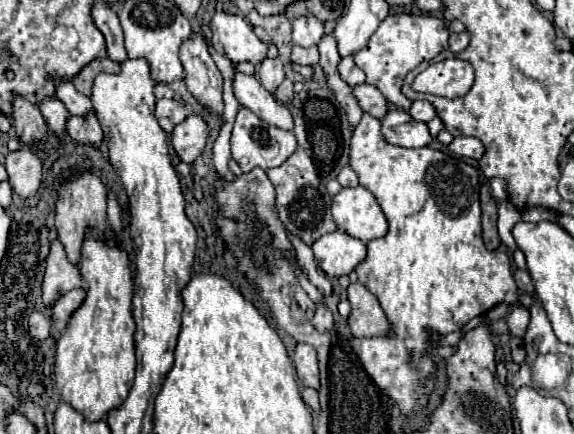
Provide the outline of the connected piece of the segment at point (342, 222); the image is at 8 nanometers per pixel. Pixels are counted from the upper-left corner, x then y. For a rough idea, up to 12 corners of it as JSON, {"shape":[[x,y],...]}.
{"shape":[[362,185],[334,197],[340,231],[364,243],[388,233],[376,197]]}

